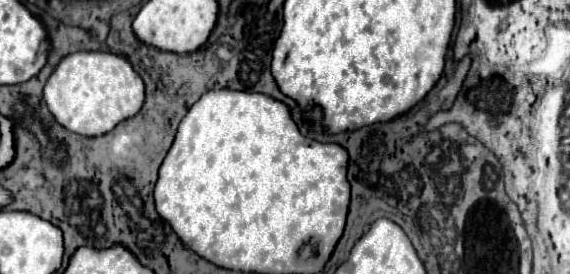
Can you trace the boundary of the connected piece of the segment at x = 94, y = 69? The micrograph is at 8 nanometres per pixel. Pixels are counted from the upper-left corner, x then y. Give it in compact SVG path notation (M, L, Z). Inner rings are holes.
M74 52L74 54L68 54L66 58L62 58L60 64L50 74L50 78L46 80L44 102L60 126L64 126L66 130L70 130L74 134L94 138L94 136L108 134L116 124L132 118L142 108L144 82L132 70L130 62L124 56L110 54L110 52Z

